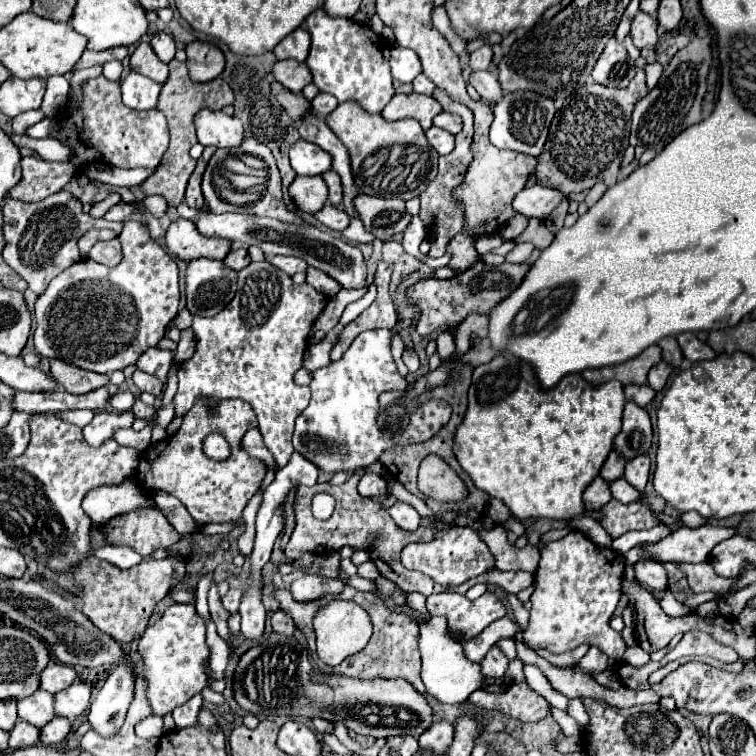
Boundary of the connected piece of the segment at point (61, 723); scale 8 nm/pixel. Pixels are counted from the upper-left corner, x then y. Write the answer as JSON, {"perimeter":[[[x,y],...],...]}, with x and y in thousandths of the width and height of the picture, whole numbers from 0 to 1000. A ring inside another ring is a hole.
{"perimeter":[[[74,947],[53,968],[56,968],[56,974],[53,974],[56,984],[61,984],[61,987],[79,987],[87,979],[87,974],[93,971],[93,952]]]}

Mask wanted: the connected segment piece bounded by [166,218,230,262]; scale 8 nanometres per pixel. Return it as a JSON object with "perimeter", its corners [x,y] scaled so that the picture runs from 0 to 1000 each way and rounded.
{"perimeter":[[[241,288],[225,296],[220,307],[220,325],[228,336],[233,336],[243,347],[254,347],[259,341],[294,344],[304,331],[304,323],[299,323],[299,317],[278,317],[272,312],[267,315],[262,312],[257,296]]]}

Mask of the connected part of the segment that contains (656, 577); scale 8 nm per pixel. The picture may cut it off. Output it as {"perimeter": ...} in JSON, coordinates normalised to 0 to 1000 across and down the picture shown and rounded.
{"perimeter":[[[849,741],[839,746],[841,765],[849,775],[860,775],[865,783],[881,783],[884,780],[884,759],[873,743]]]}

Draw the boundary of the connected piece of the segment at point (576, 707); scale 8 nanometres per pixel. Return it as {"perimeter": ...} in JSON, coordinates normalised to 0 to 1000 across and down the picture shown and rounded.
{"perimeter":[[[766,923],[753,926],[751,944],[758,948],[771,963],[779,956],[779,946]]]}

